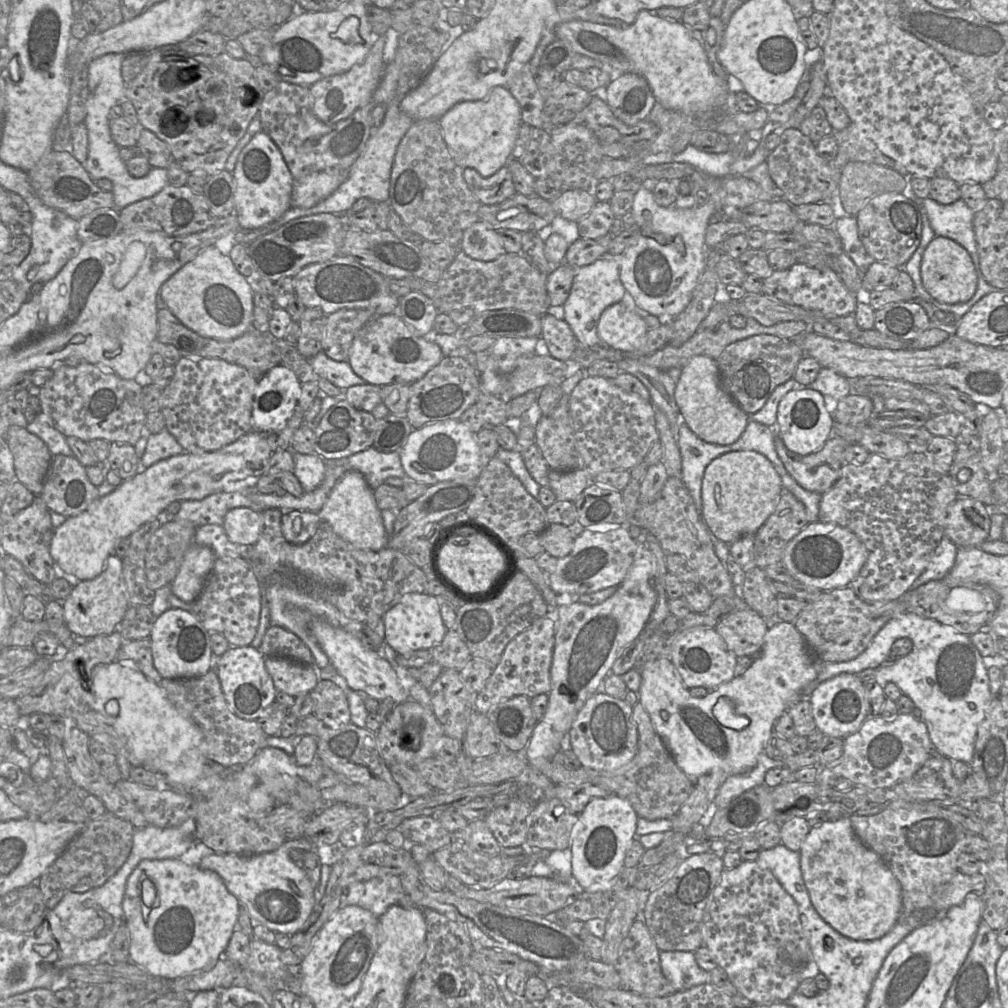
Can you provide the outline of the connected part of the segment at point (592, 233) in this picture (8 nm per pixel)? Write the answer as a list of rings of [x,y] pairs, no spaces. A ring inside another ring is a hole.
[[[597,201],[592,210],[577,222],[580,238],[598,239],[611,230],[616,218],[609,202]]]

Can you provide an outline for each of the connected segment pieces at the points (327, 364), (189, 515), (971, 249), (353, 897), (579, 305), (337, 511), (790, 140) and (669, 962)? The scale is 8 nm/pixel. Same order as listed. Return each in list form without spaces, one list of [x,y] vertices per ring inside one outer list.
[[[323,351],[311,358],[309,362],[319,376],[343,391],[351,386],[367,384],[353,371],[348,361],[332,360]]]
[[[217,492],[202,500],[182,501],[180,510],[172,519],[190,521],[195,527],[206,524],[223,525],[226,513],[237,507],[260,512],[260,507],[253,503],[246,493]]]
[[[928,197],[923,199],[922,203],[925,208],[930,226],[935,233],[935,236],[950,238],[956,241],[958,244],[960,244],[969,253],[972,263],[975,267],[975,272],[977,275],[977,285],[976,285],[977,288],[973,297],[970,300],[963,303],[952,304],[953,306],[940,305],[935,302],[933,305],[938,310],[952,313],[955,318],[955,322],[958,322],[982,297],[984,297],[989,293],[999,292],[1003,290],[999,290],[988,284],[982,275],[979,263],[977,243],[973,230],[974,210],[970,209],[969,206],[962,199],[959,199],[951,204],[943,205],[937,203],[932,198]]]
[[[384,875],[367,881],[353,882],[347,888],[348,894],[341,895],[339,907],[345,908],[345,903],[348,906],[356,905],[369,910],[376,917],[382,916],[390,906],[398,905],[401,895],[405,893],[397,875]]]
[[[597,259],[593,263],[575,268],[570,295],[563,307],[563,320],[572,329],[579,343],[586,346],[607,346],[597,333],[601,314],[609,306],[622,301],[628,291],[620,279],[620,266],[614,260]]]
[[[357,471],[346,472],[337,481],[317,514],[337,535],[358,549],[378,551],[389,546],[390,536],[386,533],[373,490]]]
[[[784,129],[777,147],[768,152],[766,163],[773,182],[782,191],[782,198],[790,205],[830,203],[836,218],[849,215],[839,205],[839,184],[837,188],[829,162],[818,155],[815,144],[799,129]]]
[[[660,951],[659,956],[662,973],[675,992],[710,982],[710,973],[698,966],[693,952]]]

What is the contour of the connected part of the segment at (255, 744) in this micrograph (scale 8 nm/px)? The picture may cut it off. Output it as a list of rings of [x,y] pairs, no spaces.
[[[214,670],[192,678],[162,678],[159,686],[175,708],[201,729],[203,739],[199,750],[208,761],[217,762],[224,767],[241,766],[264,747],[264,741],[269,736],[256,720],[245,720],[229,710]]]

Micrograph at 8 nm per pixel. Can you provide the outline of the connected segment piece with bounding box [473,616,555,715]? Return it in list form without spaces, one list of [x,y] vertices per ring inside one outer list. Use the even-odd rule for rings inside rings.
[[[544,616],[519,633],[505,647],[483,689],[474,695],[474,709],[486,715],[493,706],[514,696],[523,695],[531,699],[538,694],[548,694],[554,645],[555,622],[551,617]]]

